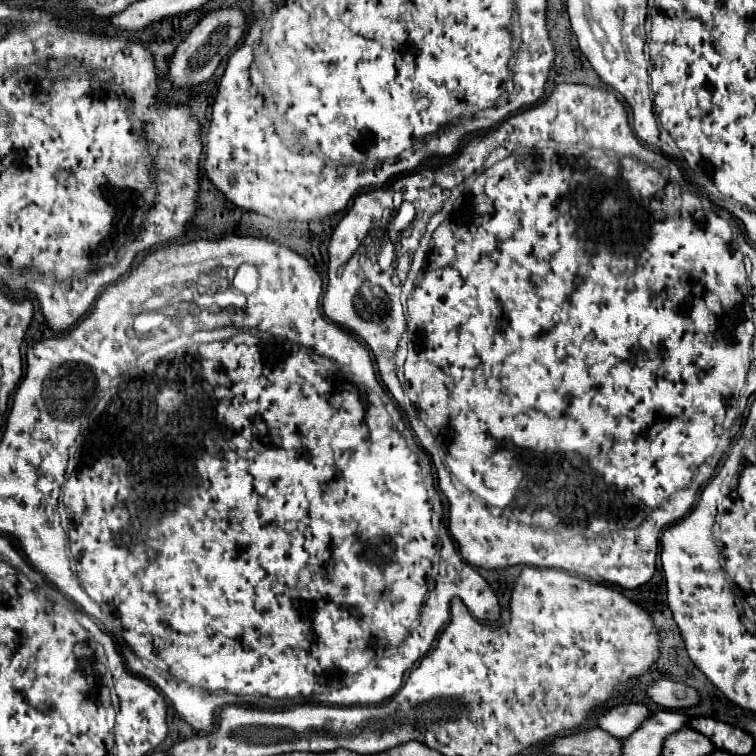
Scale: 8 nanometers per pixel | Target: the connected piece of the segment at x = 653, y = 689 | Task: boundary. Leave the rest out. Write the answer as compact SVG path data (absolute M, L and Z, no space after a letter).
M669 679L653 681L645 687L645 697L651 699L655 705L661 705L665 709L677 709L677 707L693 707L699 703L699 695L695 689L675 683Z

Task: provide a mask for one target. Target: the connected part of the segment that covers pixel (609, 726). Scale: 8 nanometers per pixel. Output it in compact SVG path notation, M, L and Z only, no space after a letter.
M615 705L609 709L601 709L595 713L595 725L617 739L625 739L631 735L643 719L649 717L649 709L645 705Z

